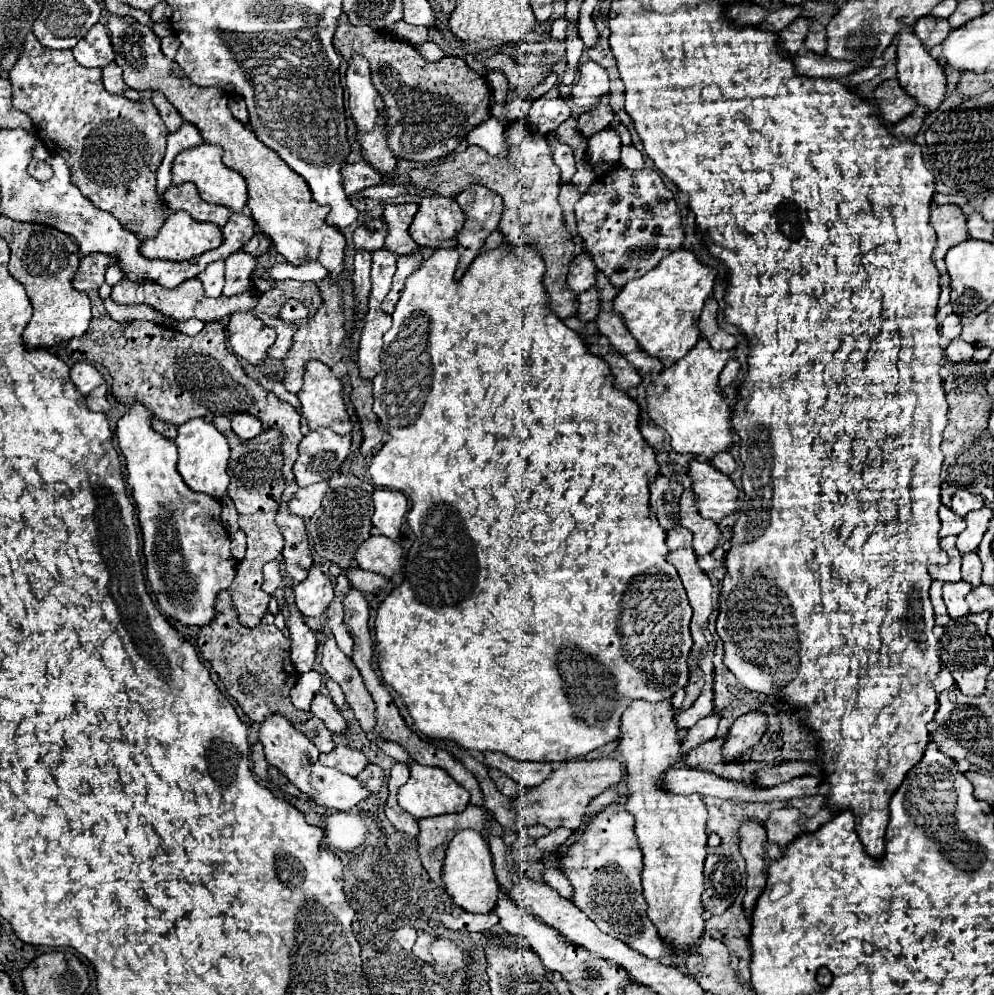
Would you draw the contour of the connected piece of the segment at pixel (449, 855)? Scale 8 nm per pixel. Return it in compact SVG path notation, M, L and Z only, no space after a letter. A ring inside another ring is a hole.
M460 830L452 838L452 844L448 846L444 864L442 864L442 880L444 880L446 894L452 898L454 906L462 908L464 912L488 914L494 910L496 900L498 900L498 880L494 874L490 848L480 832Z

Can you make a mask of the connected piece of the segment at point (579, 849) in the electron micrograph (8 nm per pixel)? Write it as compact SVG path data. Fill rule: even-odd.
M622 804L606 806L584 830L578 842L572 842L560 852L558 868L572 884L572 902L606 934L622 940L630 948L648 958L660 960L678 968L684 956L676 954L658 936L656 926L646 916L646 900L642 896L640 872L642 850L634 834L634 818Z

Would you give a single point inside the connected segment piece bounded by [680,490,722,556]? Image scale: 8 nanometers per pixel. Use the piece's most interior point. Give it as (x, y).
(707, 536)

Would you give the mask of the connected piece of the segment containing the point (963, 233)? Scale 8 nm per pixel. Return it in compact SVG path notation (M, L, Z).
M934 204L930 212L930 224L938 234L938 242L932 254L934 262L942 260L952 246L970 238L968 228L966 228L966 216L962 214L960 206L954 206L954 204L936 206Z

